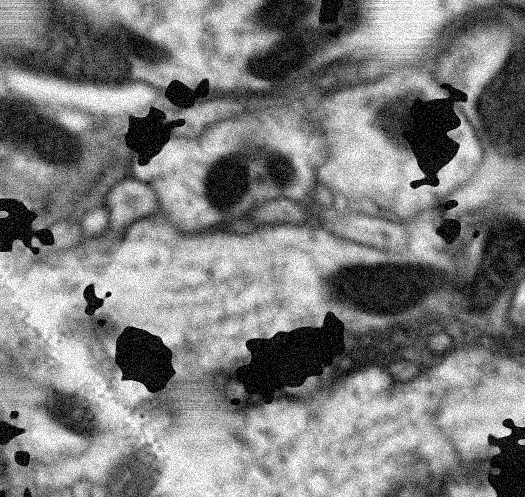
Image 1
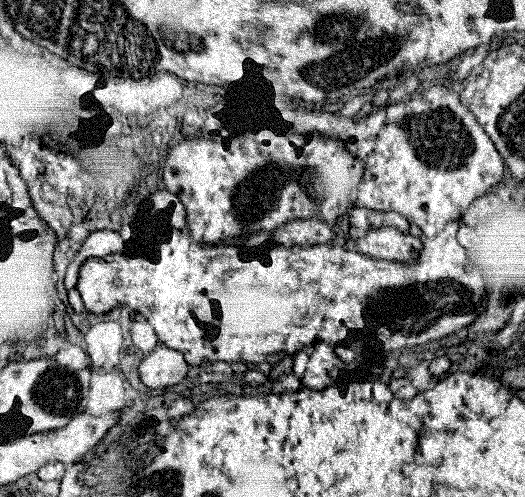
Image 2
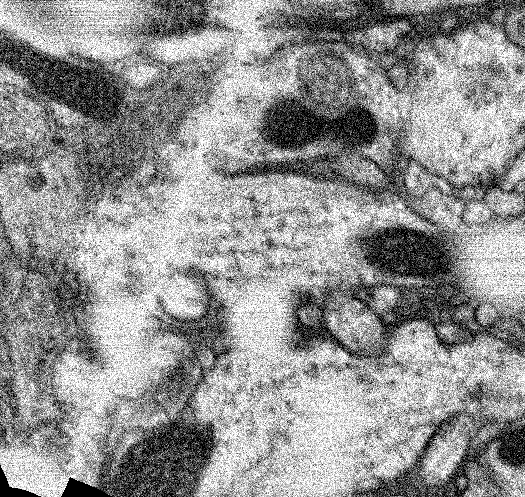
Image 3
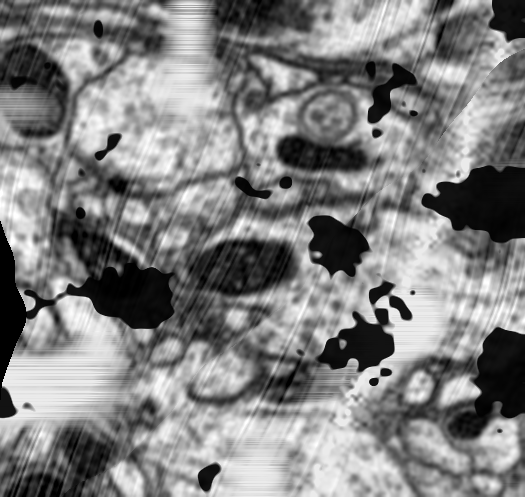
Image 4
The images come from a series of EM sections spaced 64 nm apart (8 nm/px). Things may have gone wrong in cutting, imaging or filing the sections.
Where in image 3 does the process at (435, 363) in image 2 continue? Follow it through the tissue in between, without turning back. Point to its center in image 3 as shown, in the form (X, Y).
(488, 313)

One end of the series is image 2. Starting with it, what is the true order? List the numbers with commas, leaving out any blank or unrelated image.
2, 1, 3, 4

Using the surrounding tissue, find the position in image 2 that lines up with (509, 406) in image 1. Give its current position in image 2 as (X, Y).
(483, 445)

